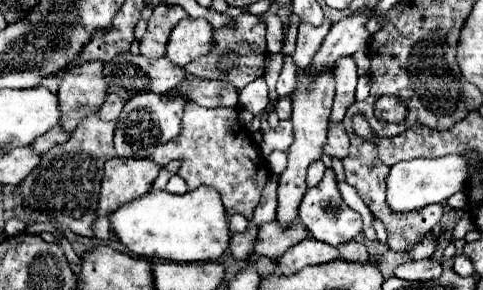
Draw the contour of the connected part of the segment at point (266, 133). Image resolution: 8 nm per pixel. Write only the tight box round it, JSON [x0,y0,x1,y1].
[259,118,294,158]

